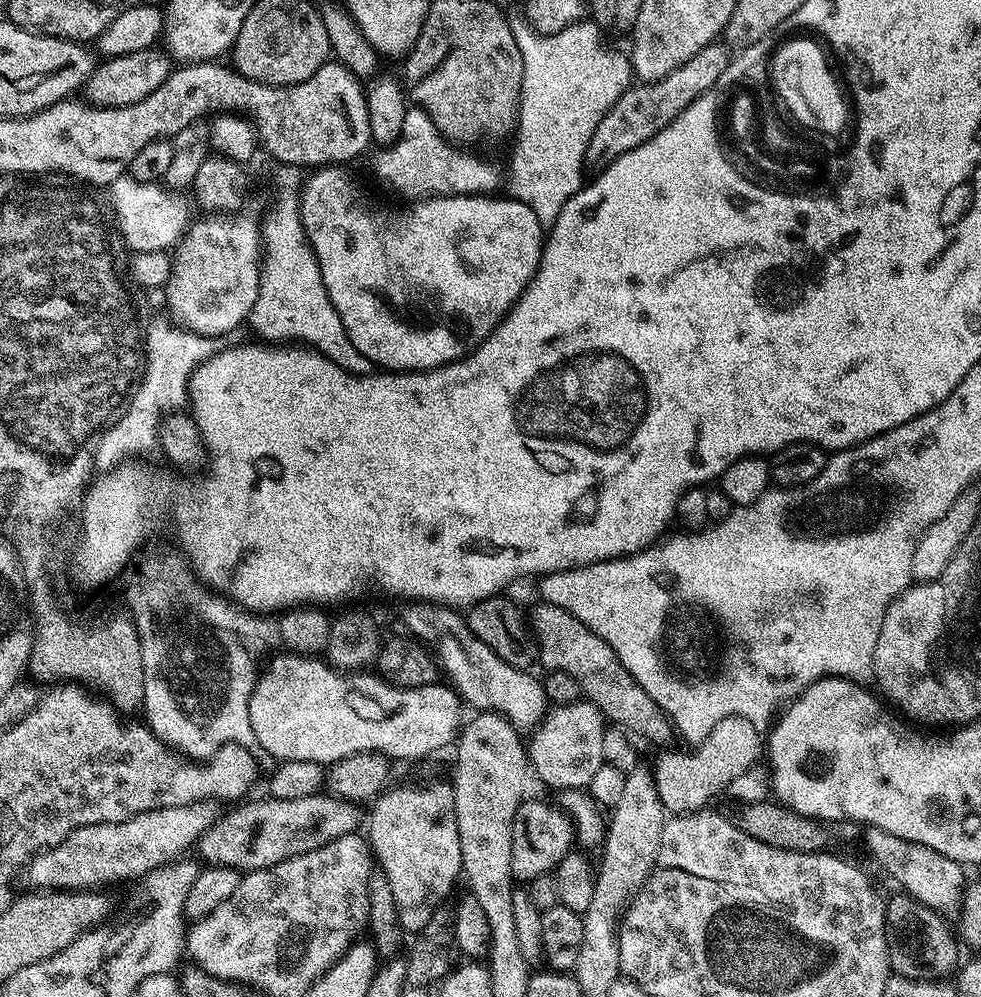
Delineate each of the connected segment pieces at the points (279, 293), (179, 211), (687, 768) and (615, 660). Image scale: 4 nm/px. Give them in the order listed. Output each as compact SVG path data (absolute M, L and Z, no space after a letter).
M295 164L275 165L272 172L272 201L264 212L264 217L259 217L260 242L262 255L260 257L260 285L258 298L252 307L250 325L257 332L257 337L267 338L272 342L299 342L301 345L316 349L323 356L329 356L338 366L348 372L368 374L374 366L370 358L362 354L350 342L346 330L342 326L342 318L338 318L338 310L334 310L334 302L330 302L330 294L326 294L326 286L322 282L320 267L316 261L314 250L304 232L302 218L300 217L300 189L302 187L302 172Z
M125 174L119 176L113 184L107 185L106 192L116 230L129 253L171 249L184 235L190 223L188 204L180 197L183 195L159 183L138 182Z
M730 715L717 723L692 753L668 752L662 755L654 764L654 778L665 811L676 816L701 811L716 792L727 789L734 778L759 763L765 748L761 729L748 718Z
M536 602L532 608L532 616L530 612L530 632L538 649L539 663L541 660L548 672L565 672L570 674L570 678L578 678L581 693L596 704L613 725L627 730L633 737L641 736L642 739L653 740L656 744L671 742L672 736L674 737L674 725L666 713L658 707L654 698L650 698L650 694L646 694L646 690L642 690L642 686L628 673L626 666L622 666L618 654L614 654L612 647L602 638L598 638L594 630L578 622L574 614L562 610L562 606Z

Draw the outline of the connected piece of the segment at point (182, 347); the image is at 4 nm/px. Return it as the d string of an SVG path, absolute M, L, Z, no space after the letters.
M162 318L151 319L145 327L145 370L134 393L148 396L148 392L160 392L160 396L152 396L152 399L164 400L164 404L157 404L157 407L165 414L187 403L189 378L197 365L212 355L214 345L209 337L195 335Z

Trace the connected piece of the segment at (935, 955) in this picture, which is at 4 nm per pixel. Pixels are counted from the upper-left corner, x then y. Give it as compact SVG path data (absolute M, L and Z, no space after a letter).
M899 895L892 901L889 899L884 905L884 933L888 947L889 969L895 975L905 976L911 980L943 981L951 977L957 971L961 956L956 949L957 937L944 921L947 919L930 906L918 902L913 896Z

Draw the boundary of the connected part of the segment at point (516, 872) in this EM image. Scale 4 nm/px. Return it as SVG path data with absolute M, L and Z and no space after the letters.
M525 798L518 806L512 823L510 842L510 870L513 881L530 882L539 876L547 876L562 862L567 852L574 848L574 825L567 812L555 803Z

